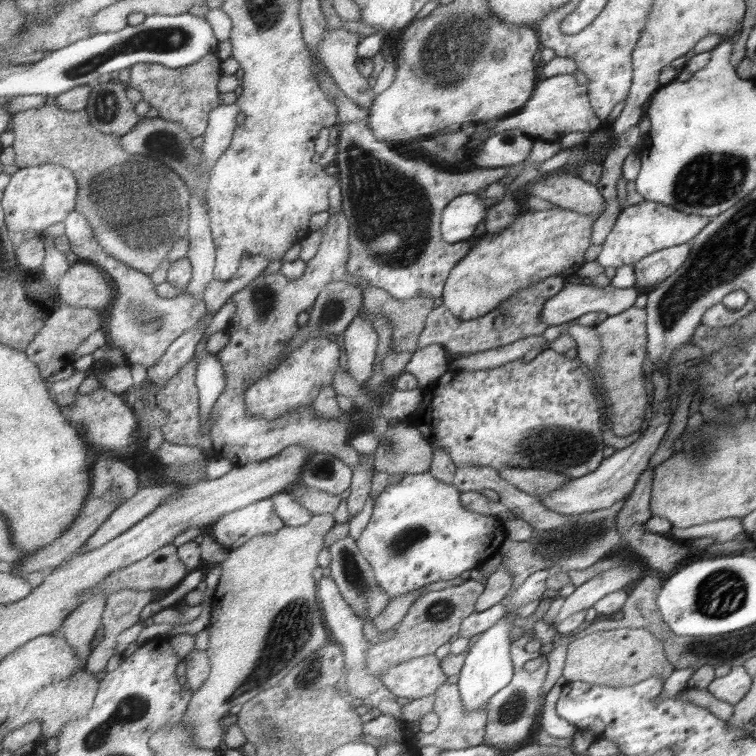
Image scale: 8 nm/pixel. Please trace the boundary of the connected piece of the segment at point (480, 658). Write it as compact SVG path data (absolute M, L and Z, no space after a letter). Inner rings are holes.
M541 570L541 572L533 572L519 588L509 590L509 594L505 596L503 604L505 604L505 614L499 622L495 622L487 632L483 632L479 636L479 640L471 646L463 670L461 670L461 678L459 678L459 686L461 686L461 694L465 700L467 708L481 708L485 704L489 704L493 700L493 696L503 690L511 680L513 680L513 660L511 660L511 644L509 642L509 632L515 628L515 618L519 618L519 608L533 602L533 600L541 600L541 594L545 590L545 578L547 578L549 570Z

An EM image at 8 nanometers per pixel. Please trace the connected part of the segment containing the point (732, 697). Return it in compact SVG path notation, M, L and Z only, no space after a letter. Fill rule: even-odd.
M739 666L739 668L731 668L725 676L723 674L715 676L715 680L709 682L707 690L715 698L735 706L749 692L751 684L753 684L753 676L743 666Z

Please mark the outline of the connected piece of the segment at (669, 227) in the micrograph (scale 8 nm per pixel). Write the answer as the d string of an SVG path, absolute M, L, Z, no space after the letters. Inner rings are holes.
M639 200L637 204L629 206L625 204L607 234L605 242L601 244L601 252L597 256L597 262L607 270L607 268L621 268L621 266L633 266L645 256L651 256L653 252L659 252L663 248L671 246L681 246L685 242L691 242L699 232L709 224L711 218L705 216L693 216L679 212L675 208L669 208L659 202L649 202L649 200Z

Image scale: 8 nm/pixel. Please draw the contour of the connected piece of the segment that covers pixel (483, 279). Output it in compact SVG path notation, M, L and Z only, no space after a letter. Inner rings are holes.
M603 198L603 208L595 214L577 214L569 208L555 206L543 212L521 212L503 232L483 234L473 240L473 252L461 260L453 270L449 284L445 288L445 306L459 320L477 320L493 312L501 302L511 298L515 292L543 282L547 276L573 276L585 262L583 254L591 246L593 222L607 208Z

